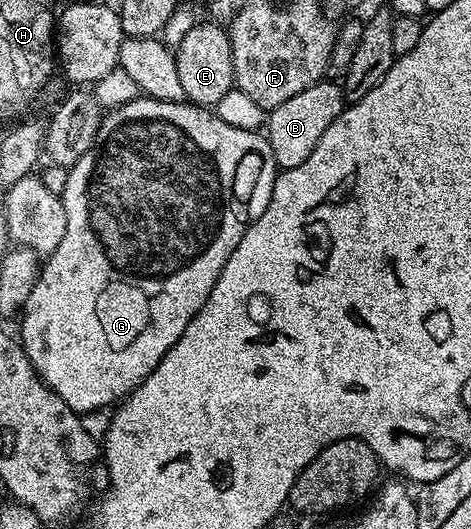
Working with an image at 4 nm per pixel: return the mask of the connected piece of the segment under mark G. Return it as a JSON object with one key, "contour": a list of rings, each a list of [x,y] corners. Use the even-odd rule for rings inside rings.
{"contour":[[[136,98],[119,108],[110,109],[104,115],[95,147],[90,148],[69,170],[69,182],[65,184],[61,197],[65,206],[65,238],[61,238],[61,246],[57,246],[57,250],[53,250],[42,261],[39,277],[29,294],[27,304],[22,308],[21,351],[31,360],[47,387],[56,392],[74,412],[98,413],[103,408],[110,409],[130,396],[146,376],[153,374],[161,358],[165,358],[165,354],[178,342],[181,334],[185,334],[185,326],[189,326],[201,306],[205,306],[209,290],[213,290],[229,254],[237,250],[237,242],[241,242],[247,227],[261,218],[261,214],[265,214],[265,206],[269,206],[277,175],[273,146],[269,146],[262,131],[250,132],[247,128],[238,128],[213,113],[211,108],[200,108],[197,104],[183,100]]]}

